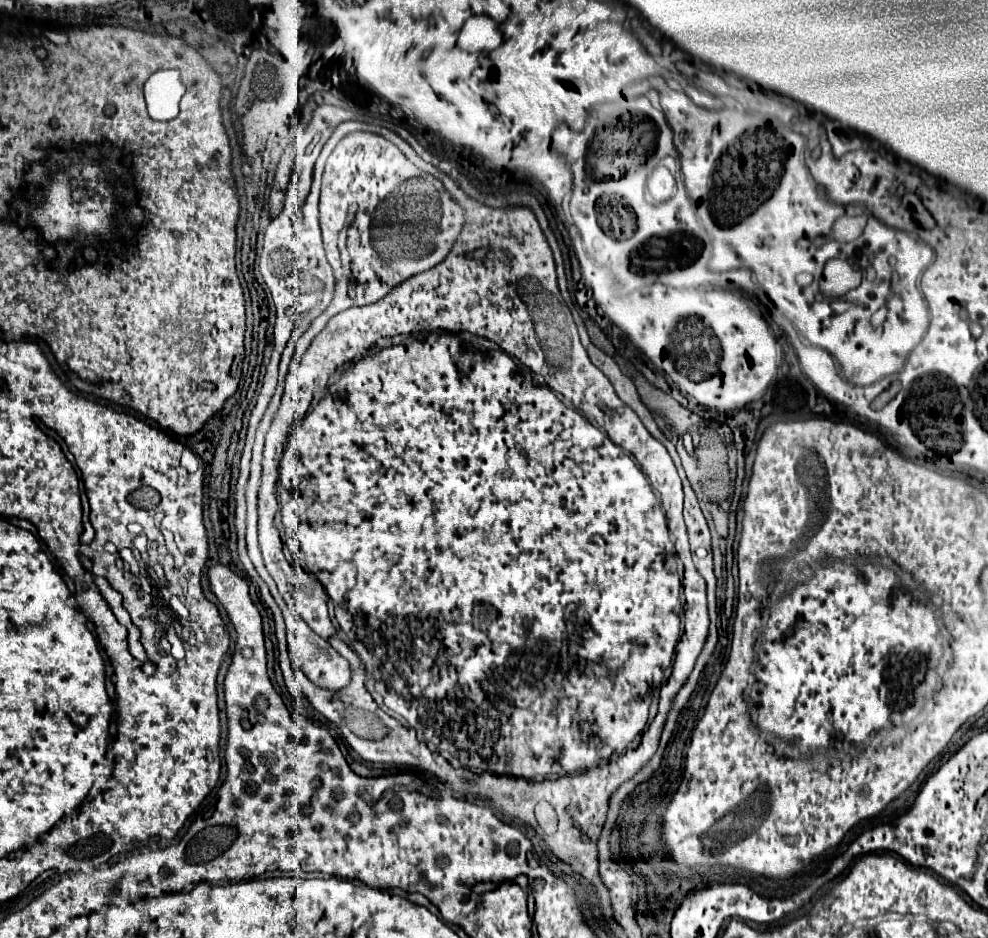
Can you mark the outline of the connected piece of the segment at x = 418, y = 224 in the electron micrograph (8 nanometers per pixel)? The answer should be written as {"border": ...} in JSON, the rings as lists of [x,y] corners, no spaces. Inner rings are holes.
{"border":[[[353,132],[347,134],[327,158],[319,198],[319,222],[327,260],[335,276],[335,294],[329,308],[315,318],[309,330],[305,330],[297,340],[295,358],[303,356],[309,342],[335,314],[351,306],[371,304],[389,294],[389,290],[403,280],[439,264],[449,254],[461,226],[465,224],[465,211],[445,192],[437,178],[413,168],[403,152],[389,140],[371,132]],[[371,228],[375,228],[375,236]],[[352,288],[357,298],[349,298],[349,289]]]}

